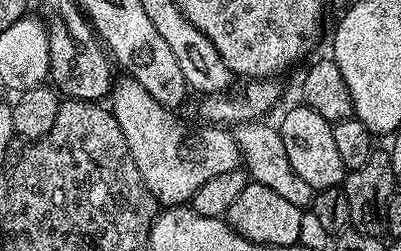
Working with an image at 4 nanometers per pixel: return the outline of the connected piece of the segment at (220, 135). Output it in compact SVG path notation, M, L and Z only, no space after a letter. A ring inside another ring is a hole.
M131 77L117 78L110 92L110 110L126 137L130 157L146 181L146 189L165 208L191 204L194 193L205 181L221 173L230 173L241 166L240 150L236 136L220 125L199 125L191 131L175 119L173 112L164 107L138 81Z

